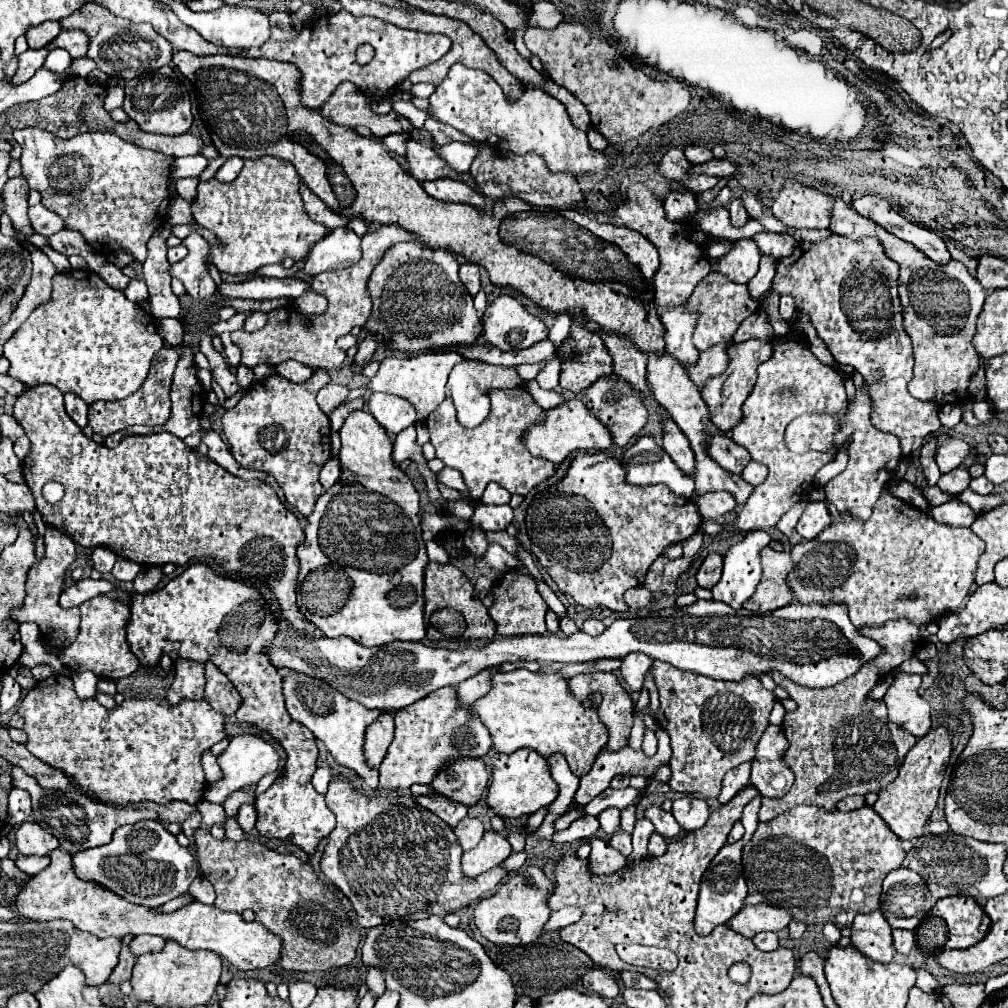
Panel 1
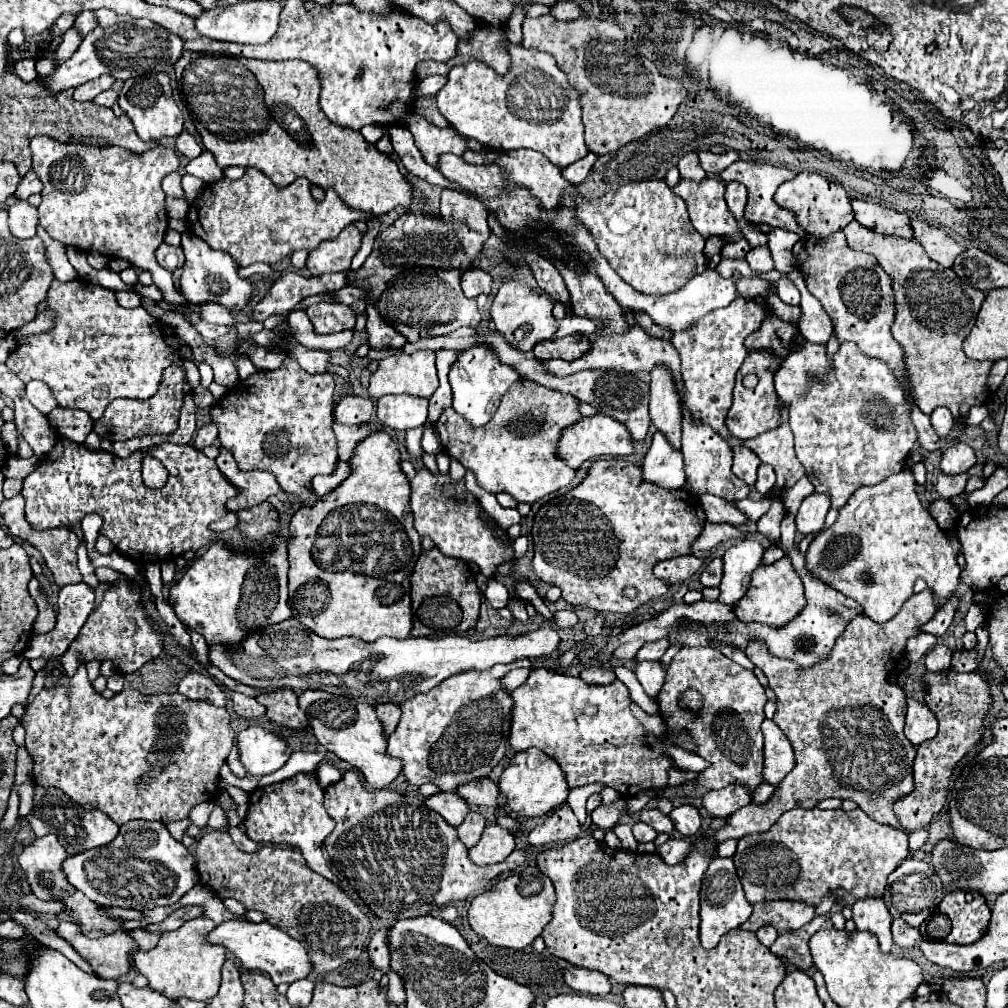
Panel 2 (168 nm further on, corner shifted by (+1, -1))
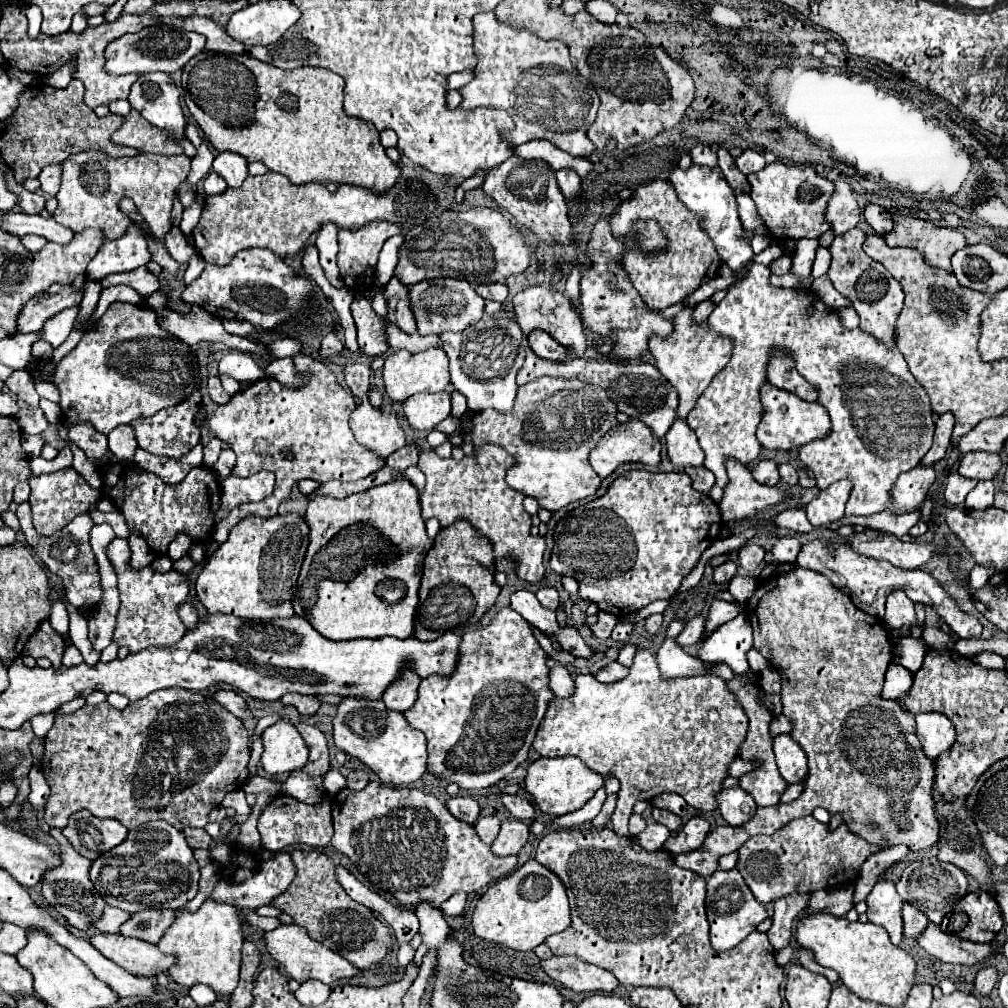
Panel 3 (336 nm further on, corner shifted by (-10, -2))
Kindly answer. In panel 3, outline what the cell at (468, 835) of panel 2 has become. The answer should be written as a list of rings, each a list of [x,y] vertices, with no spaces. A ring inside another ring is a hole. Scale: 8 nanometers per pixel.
[[[490,814],[490,816],[482,816],[478,818],[478,822],[474,824],[478,836],[482,838],[482,842],[486,844],[492,844],[494,838],[498,836],[498,830],[500,830],[500,818],[496,814]]]

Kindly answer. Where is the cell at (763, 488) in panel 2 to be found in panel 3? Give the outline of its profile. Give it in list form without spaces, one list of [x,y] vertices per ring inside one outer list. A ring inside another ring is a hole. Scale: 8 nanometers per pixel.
[[[780,464],[778,470],[780,470],[782,482],[784,482],[786,486],[796,486],[796,484],[798,484],[798,470],[796,470],[792,464]]]

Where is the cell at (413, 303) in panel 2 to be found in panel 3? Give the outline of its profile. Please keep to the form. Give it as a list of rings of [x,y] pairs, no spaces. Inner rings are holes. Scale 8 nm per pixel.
[[[434,278],[418,282],[410,288],[410,302],[416,316],[418,332],[422,336],[442,334],[446,330],[462,332],[466,326],[470,326],[470,322],[478,322],[478,318],[484,316],[484,300],[466,280],[458,278]]]

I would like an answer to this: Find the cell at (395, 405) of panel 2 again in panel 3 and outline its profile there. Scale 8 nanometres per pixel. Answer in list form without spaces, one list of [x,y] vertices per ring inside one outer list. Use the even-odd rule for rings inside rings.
[[[450,392],[414,394],[404,402],[404,414],[416,430],[432,430],[438,422],[450,416],[450,410]]]

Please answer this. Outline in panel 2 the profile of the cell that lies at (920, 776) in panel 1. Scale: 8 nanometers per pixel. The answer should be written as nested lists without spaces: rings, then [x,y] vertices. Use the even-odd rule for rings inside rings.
[[[949,669],[943,673],[927,671],[925,677],[929,683],[925,703],[935,713],[939,721],[939,731],[933,739],[923,741],[918,746],[917,757],[913,763],[915,789],[909,795],[897,799],[893,805],[893,811],[899,819],[899,825],[905,829],[905,833],[913,833],[917,829],[927,827],[931,817],[943,809],[951,773],[955,765],[961,761],[961,757],[981,739],[983,715],[991,703],[989,687],[977,673],[955,673]]]

